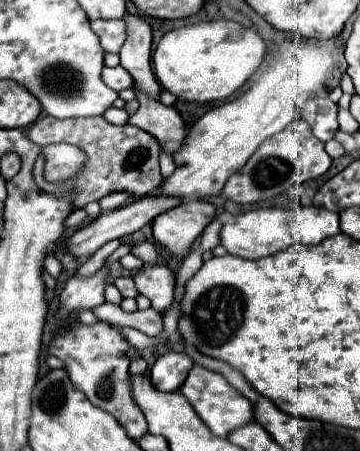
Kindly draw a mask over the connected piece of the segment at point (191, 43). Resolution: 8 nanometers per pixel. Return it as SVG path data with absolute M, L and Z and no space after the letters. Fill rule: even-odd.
M213 20L167 32L153 54L159 84L187 102L215 102L229 98L259 68L265 54L263 38L231 20Z

